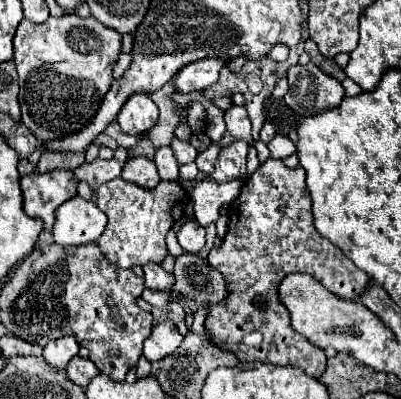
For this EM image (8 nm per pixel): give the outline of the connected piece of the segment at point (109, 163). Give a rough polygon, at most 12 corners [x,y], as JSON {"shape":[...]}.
{"shape":[[96,158],[82,164],[76,176],[98,190],[120,176],[118,160]]}

